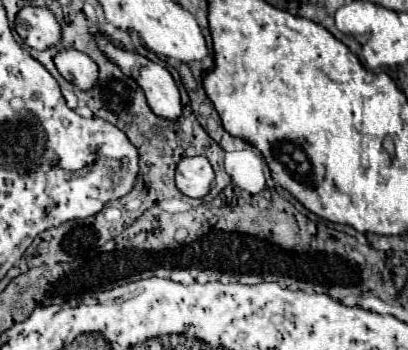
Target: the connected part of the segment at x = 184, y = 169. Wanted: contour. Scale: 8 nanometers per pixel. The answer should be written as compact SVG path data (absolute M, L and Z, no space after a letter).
M183 158L175 172L175 182L181 194L189 198L205 198L215 182L215 172L207 158Z

